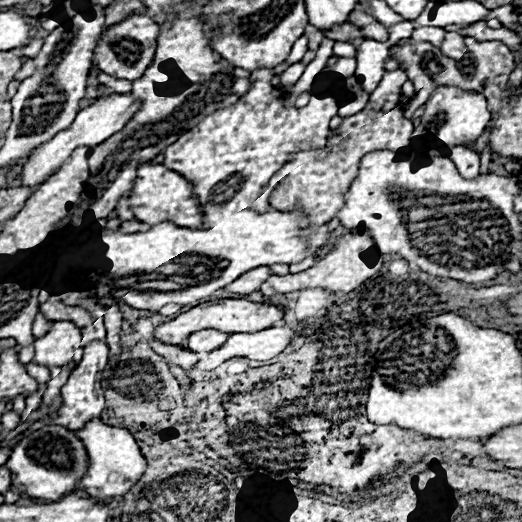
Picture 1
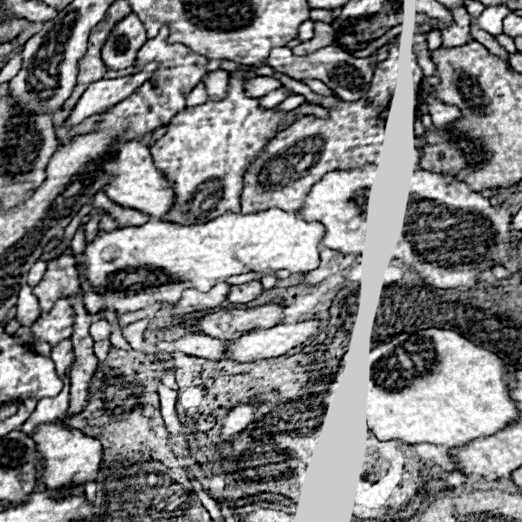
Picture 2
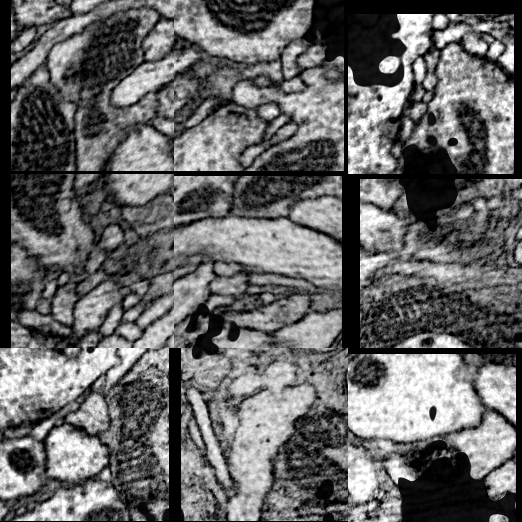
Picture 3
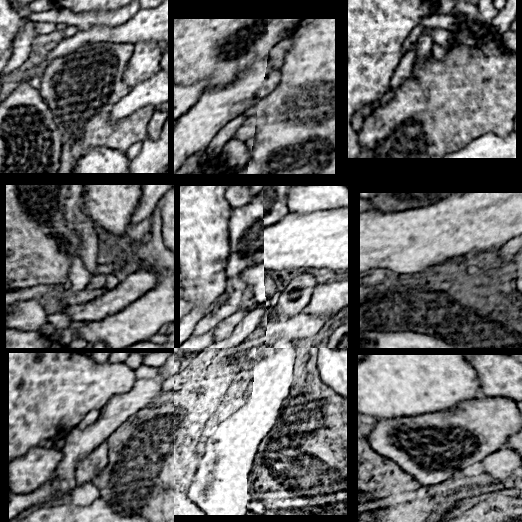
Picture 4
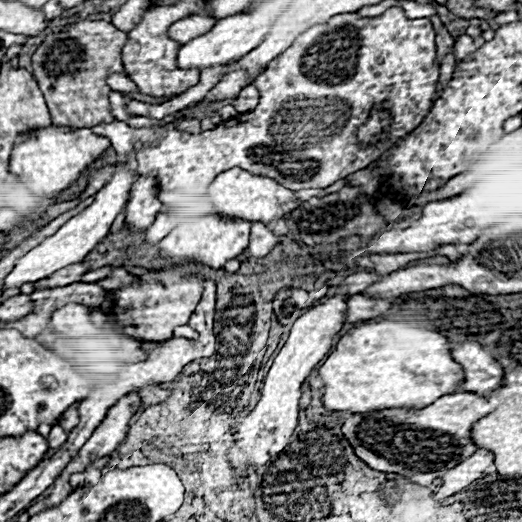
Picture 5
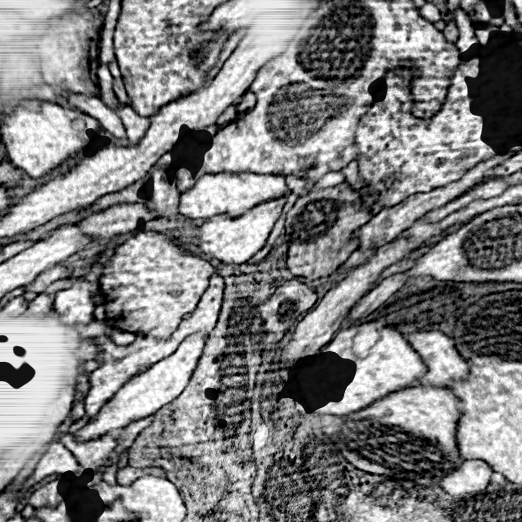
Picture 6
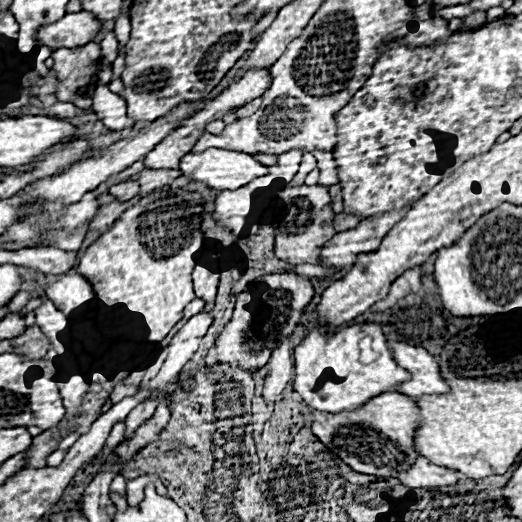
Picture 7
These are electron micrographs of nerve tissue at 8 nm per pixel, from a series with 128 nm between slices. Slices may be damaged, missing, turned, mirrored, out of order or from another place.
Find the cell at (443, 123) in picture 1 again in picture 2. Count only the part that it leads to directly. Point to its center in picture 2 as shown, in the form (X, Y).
(443, 115)

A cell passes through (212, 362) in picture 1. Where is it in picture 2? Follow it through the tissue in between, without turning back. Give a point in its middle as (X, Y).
(272, 344)

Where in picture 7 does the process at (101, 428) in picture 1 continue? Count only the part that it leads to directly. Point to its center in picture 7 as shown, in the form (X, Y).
(0, 446)

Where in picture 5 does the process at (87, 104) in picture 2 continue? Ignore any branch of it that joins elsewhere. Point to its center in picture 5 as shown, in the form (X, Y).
(234, 37)

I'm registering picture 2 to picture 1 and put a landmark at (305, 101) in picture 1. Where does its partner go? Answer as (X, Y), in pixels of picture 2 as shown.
(306, 89)

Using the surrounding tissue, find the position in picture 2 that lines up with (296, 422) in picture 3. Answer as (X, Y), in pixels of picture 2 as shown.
(265, 421)

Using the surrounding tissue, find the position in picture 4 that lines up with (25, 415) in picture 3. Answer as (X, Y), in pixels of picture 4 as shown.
(16, 433)

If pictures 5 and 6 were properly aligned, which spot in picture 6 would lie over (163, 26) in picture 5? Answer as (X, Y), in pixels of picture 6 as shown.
(159, 14)

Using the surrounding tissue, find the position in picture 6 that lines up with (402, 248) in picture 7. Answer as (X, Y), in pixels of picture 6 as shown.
(405, 243)

